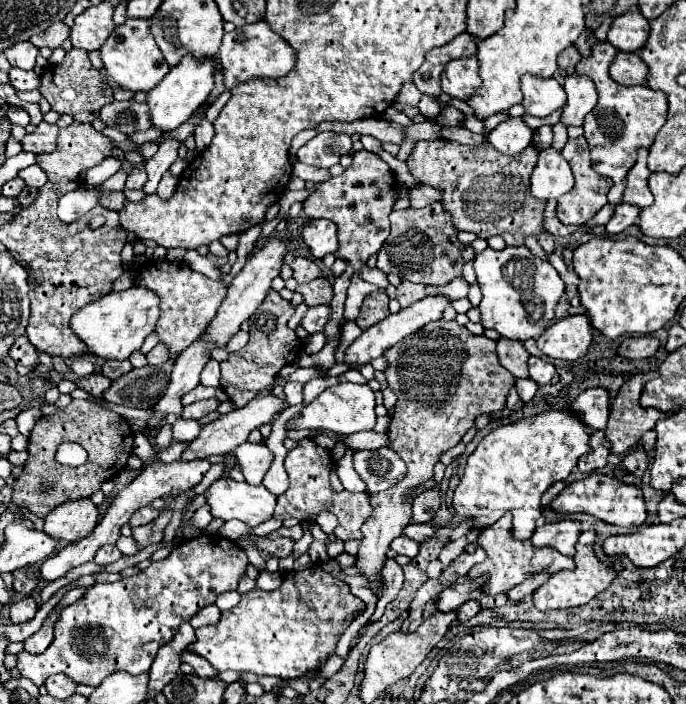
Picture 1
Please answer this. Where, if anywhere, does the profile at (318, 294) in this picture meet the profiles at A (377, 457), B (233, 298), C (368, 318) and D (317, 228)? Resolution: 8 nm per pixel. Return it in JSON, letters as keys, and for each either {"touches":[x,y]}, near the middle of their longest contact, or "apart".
{"A":"apart","B":"apart","C":"apart","D":"apart"}

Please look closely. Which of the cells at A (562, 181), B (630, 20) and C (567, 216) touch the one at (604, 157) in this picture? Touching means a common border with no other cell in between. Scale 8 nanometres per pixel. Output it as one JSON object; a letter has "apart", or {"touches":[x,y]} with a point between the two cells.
{"A":"apart","B":{"touches":[612,45]},"C":{"touches":[596,171]}}

